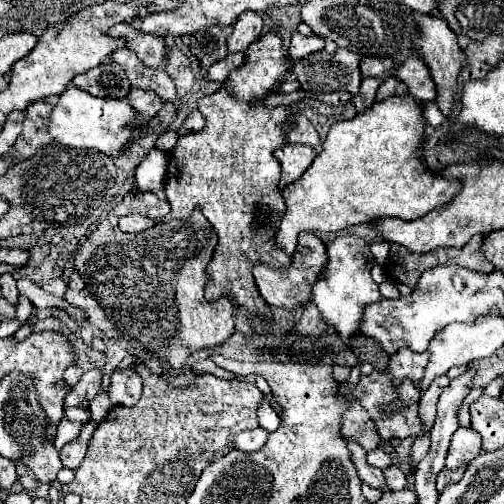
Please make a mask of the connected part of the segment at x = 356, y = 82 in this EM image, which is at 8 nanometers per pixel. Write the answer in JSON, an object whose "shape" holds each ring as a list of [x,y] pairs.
{"shape":[[[338,49],[334,55],[326,53],[326,51],[318,51],[316,55],[310,55],[304,61],[296,61],[294,63],[294,75],[296,79],[302,83],[302,89],[312,91],[314,99],[328,103],[328,105],[344,105],[348,103],[360,89],[360,55],[358,53],[350,53],[344,49]]]}

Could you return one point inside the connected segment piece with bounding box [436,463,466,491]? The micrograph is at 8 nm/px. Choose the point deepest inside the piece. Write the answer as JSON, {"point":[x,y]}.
{"point":[446,477]}

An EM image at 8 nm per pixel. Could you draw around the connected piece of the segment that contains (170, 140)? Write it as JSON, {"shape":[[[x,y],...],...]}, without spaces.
{"shape":[[[166,131],[166,133],[162,133],[162,135],[158,137],[158,141],[156,141],[156,149],[170,153],[170,151],[174,149],[176,141],[178,141],[178,133],[176,133],[176,131]]]}

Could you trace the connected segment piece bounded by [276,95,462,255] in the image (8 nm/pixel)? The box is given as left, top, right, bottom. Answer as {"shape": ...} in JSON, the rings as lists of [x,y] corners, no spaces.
{"shape":[[[394,95],[350,121],[332,125],[322,153],[298,181],[284,189],[286,209],[276,233],[278,247],[292,255],[300,231],[340,231],[380,217],[412,221],[452,201],[462,183],[430,173],[420,155],[426,127],[422,109],[424,105],[412,95]]]}

